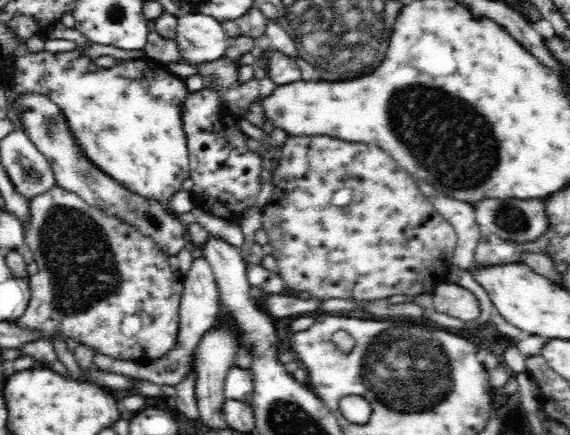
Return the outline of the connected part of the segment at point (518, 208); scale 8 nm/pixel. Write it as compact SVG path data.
M485 198L473 204L475 208L475 216L477 222L481 226L483 236L487 234L497 234L497 238L505 238L505 240L513 240L513 242L533 242L537 240L543 232L549 230L549 222L545 216L545 206L543 200L539 198L529 198L529 200L521 200L521 198Z

